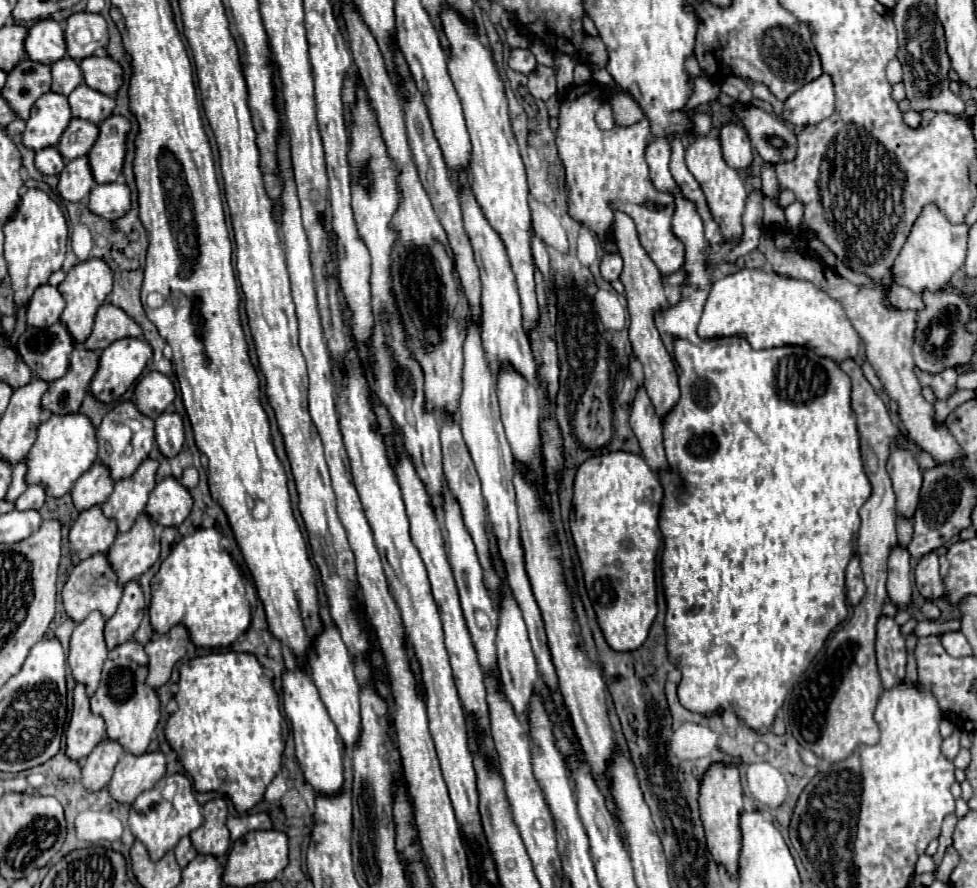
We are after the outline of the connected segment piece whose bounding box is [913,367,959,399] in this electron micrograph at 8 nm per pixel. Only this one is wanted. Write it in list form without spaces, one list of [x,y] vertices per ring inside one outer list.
[[[915,367],[913,371],[915,371],[915,375],[917,375],[917,379],[919,379],[919,383],[923,387],[931,387],[933,389],[937,399],[945,399],[945,397],[949,397],[957,389],[955,387],[955,379],[959,375],[957,367],[945,367],[939,375],[931,375],[927,371],[921,371],[919,367]]]

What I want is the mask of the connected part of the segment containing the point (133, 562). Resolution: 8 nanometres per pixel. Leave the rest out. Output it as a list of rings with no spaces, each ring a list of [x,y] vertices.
[[[139,515],[127,533],[119,533],[107,551],[107,559],[117,575],[119,585],[139,579],[159,559],[159,539],[153,535],[155,525],[149,515]]]

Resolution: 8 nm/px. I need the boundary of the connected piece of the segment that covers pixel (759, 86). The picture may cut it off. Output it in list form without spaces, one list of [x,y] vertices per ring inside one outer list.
[[[750,82],[750,88],[753,93],[753,97],[769,102],[777,115],[783,112],[784,105],[783,102],[779,101],[763,83]]]

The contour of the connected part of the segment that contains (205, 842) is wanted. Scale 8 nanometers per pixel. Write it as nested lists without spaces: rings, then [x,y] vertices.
[[[221,797],[211,799],[209,803],[203,805],[203,817],[205,817],[203,825],[189,835],[195,851],[201,855],[215,855],[215,857],[227,855],[231,847],[229,829],[225,825],[227,803]]]

